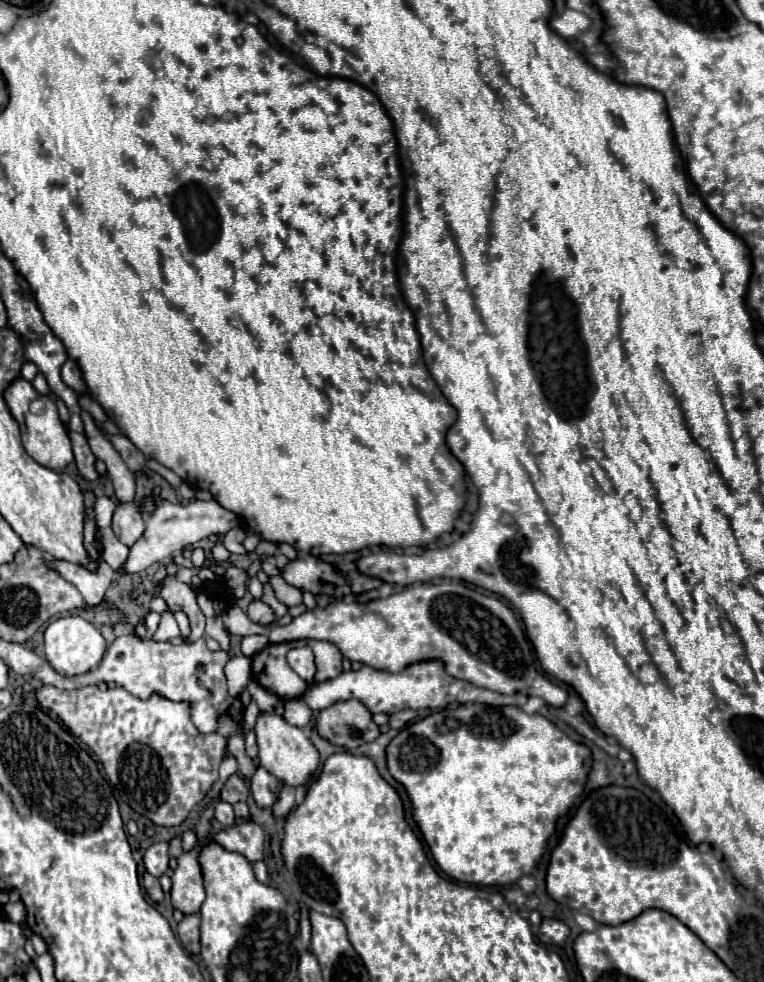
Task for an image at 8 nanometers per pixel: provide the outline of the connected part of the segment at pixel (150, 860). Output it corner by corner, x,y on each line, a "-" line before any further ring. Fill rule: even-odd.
153,843
147,851
145,851
145,869
155,875
155,877
161,877
167,867
169,867
169,855
167,855
167,843

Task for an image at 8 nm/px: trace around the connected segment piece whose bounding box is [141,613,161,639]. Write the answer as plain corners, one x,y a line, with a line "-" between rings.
149,613
147,619
145,619
145,625
147,625
147,633
141,637
141,639
151,639
155,631
157,631
157,625
161,621
161,613

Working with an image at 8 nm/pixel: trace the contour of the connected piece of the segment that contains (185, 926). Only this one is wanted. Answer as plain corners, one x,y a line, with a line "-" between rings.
197,913
183,917
183,921
177,927
177,937
189,953
193,955
199,953
199,915

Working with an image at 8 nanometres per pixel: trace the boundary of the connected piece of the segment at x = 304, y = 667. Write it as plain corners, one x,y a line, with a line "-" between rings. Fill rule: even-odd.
305,645
305,647
295,647
287,653
287,663
291,665
291,669
303,677
305,681
313,679
315,673
315,663
313,663
313,651

